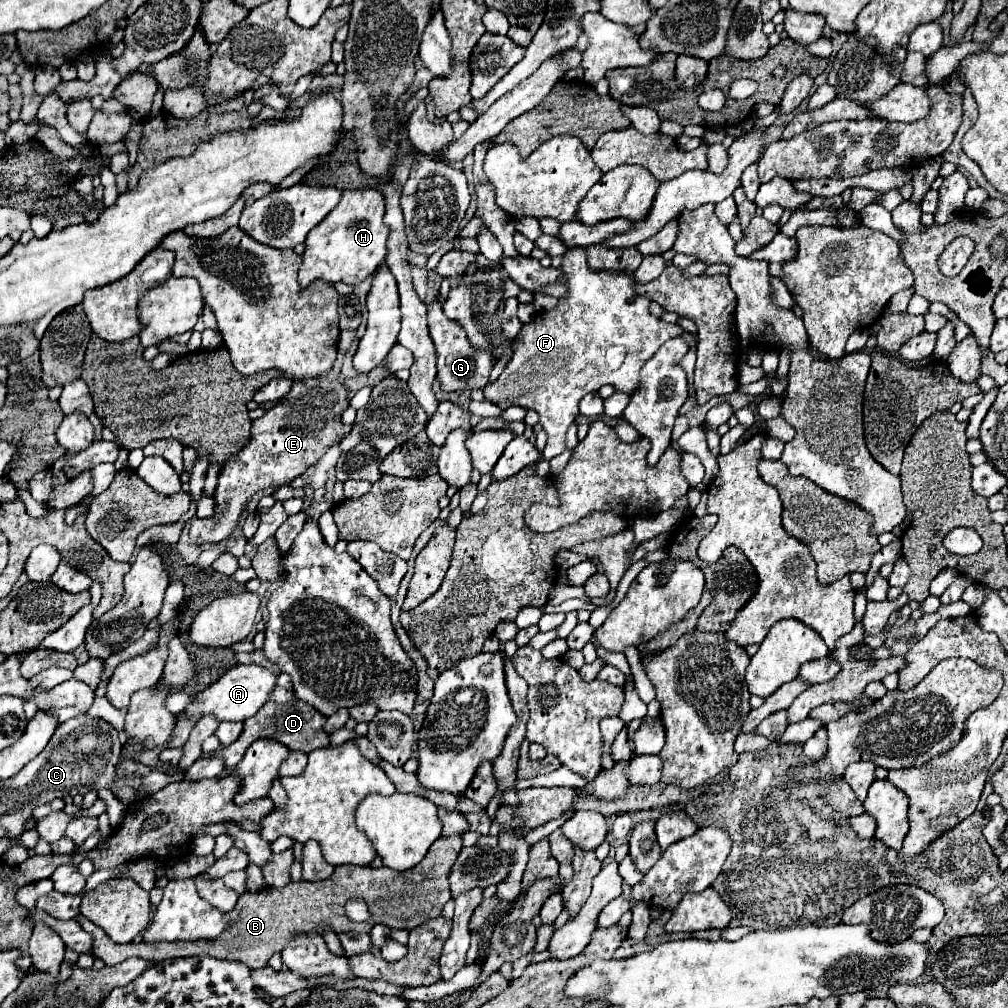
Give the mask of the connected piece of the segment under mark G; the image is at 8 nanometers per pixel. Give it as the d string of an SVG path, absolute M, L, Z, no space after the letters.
M436 297L432 303L426 305L428 307L428 325L430 325L430 337L436 345L436 353L438 353L438 381L442 385L444 391L472 391L472 389L484 389L488 383L488 375L494 367L494 351L480 351L474 349L468 343L468 337L464 333L464 329L456 323L450 321L444 311L442 311L442 303Z

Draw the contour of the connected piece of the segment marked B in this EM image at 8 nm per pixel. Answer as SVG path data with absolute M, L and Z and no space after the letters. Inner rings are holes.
M462 835L458 837L440 837L426 857L408 871L394 871L388 867L362 867L362 865L342 865L336 869L336 873L324 881L308 883L290 883L284 889L272 889L266 887L258 893L244 893L240 895L240 903L234 911L226 915L226 921L230 921L230 929L222 933L222 937L216 937L214 941L158 941L158 943L126 943L118 945L114 943L98 925L86 921L86 917L78 915L78 923L84 931L94 935L94 951L92 955L102 959L106 965L122 963L130 957L140 957L150 963L158 963L164 959L176 959L176 957L196 957L196 955L210 955L214 959L230 959L230 961L242 961L250 969L266 967L270 955L282 951L290 939L296 933L318 933L322 935L324 929L334 929L336 933L348 931L348 933L370 933L370 929L376 923L382 923L390 929L414 929L422 925L428 919L440 917L442 907L452 899L448 875L450 865L454 865L458 853L462 849ZM364 897L370 909L370 919L364 923L353 923L346 915L344 906L349 898Z

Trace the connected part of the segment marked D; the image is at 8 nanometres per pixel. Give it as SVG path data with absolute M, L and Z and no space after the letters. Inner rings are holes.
M280 673L276 689L272 691L270 701L266 703L266 707L262 707L260 713L256 713L254 717L244 721L244 731L232 745L222 747L216 753L222 753L222 757L226 761L226 767L238 765L242 761L248 745L254 743L256 739L276 739L282 745L286 745L288 749L310 753L310 751L314 751L318 747L328 747L330 745L330 737L324 733L324 729L320 729L324 723L326 723L326 717L322 715L322 723L320 723L320 713L312 705L306 705L304 701L298 701L298 697L294 697L290 677L286 673Z

